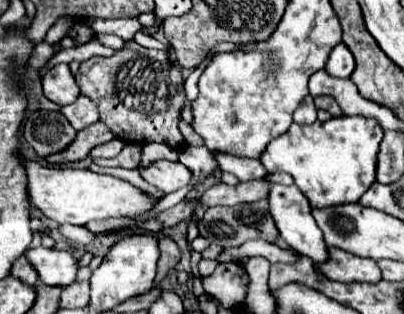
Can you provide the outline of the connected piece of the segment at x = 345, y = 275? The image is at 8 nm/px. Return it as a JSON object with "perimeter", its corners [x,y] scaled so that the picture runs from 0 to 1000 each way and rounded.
{"perimeter":[[[814,787],[814,825],[804,838],[780,844],[804,882],[824,895],[894,895],[894,901],[933,901],[943,889],[943,863],[923,825],[884,818],[834,787]]]}

